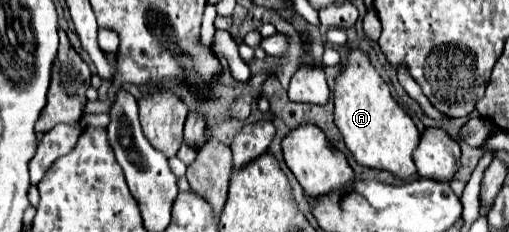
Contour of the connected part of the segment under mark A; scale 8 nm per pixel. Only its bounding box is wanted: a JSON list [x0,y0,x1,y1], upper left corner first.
[333,51,419,179]

